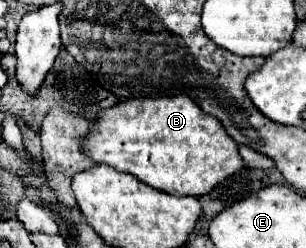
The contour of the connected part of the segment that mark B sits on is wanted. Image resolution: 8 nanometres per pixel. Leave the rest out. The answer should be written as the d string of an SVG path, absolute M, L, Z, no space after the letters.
M186 94L122 100L98 118L84 142L84 152L94 162L110 164L156 190L176 196L208 194L222 180L242 170L238 144L228 138L218 118L204 114Z

